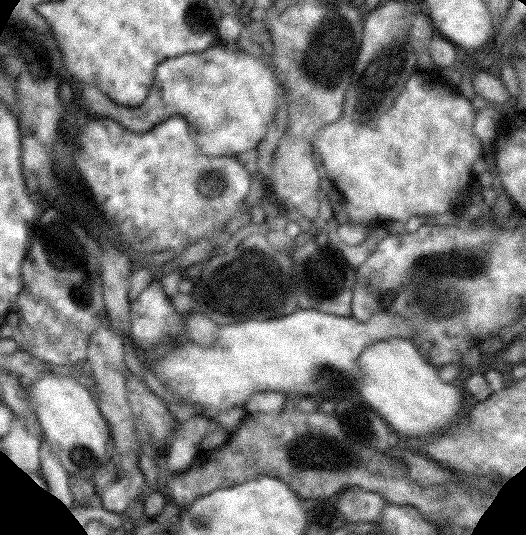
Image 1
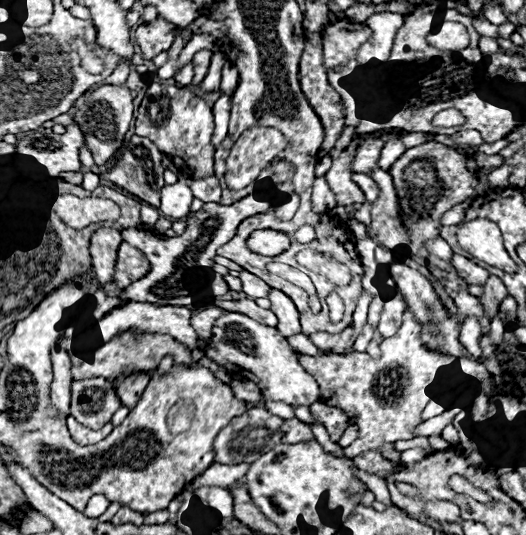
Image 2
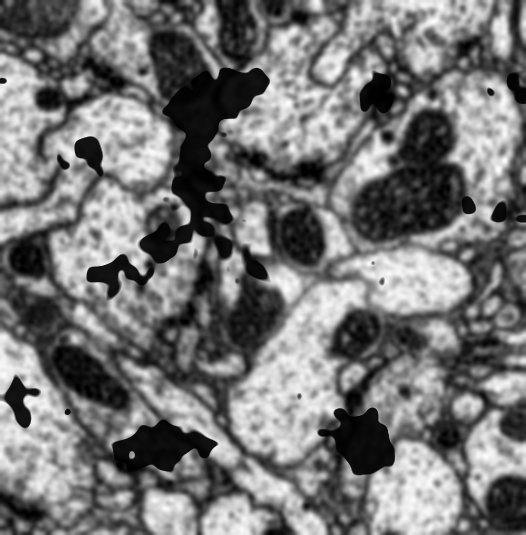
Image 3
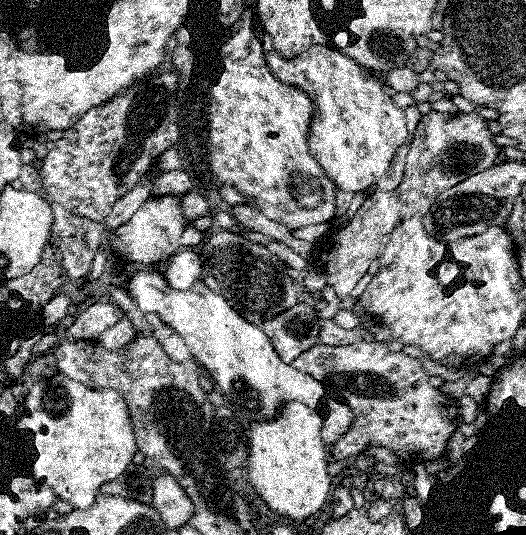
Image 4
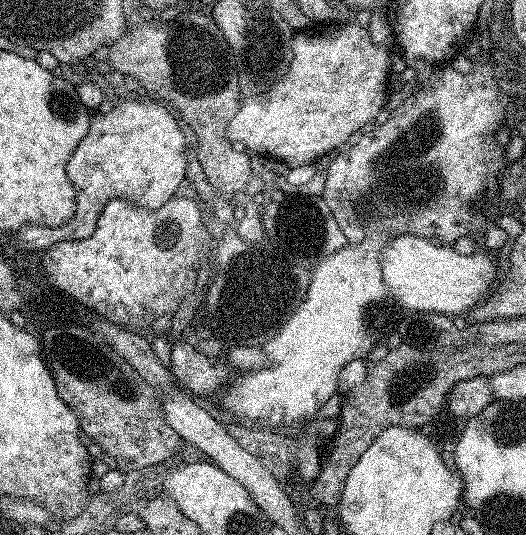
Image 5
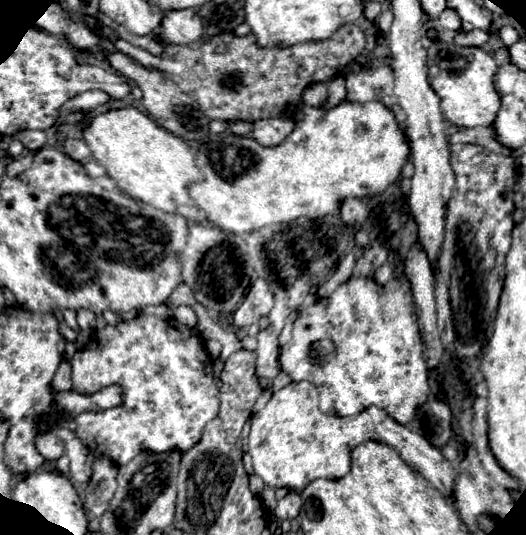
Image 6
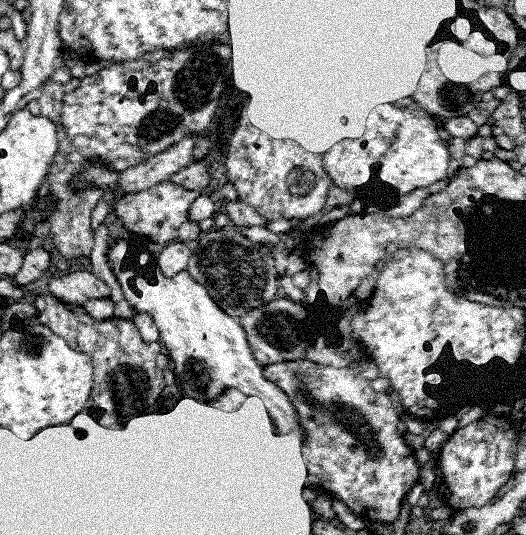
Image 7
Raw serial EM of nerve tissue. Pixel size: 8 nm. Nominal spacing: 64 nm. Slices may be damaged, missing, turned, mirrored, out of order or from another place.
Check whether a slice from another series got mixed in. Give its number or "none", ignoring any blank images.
2

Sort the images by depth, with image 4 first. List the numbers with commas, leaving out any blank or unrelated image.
4, 7, 1, 5, 6, 3

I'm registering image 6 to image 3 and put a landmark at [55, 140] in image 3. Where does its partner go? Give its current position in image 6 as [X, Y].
[332, 472]

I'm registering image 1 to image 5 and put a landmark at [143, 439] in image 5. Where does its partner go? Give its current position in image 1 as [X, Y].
[56, 337]

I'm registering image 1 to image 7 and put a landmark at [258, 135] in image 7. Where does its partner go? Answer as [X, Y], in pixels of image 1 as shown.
[141, 209]

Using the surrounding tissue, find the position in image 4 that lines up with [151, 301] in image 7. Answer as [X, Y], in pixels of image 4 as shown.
[172, 317]

